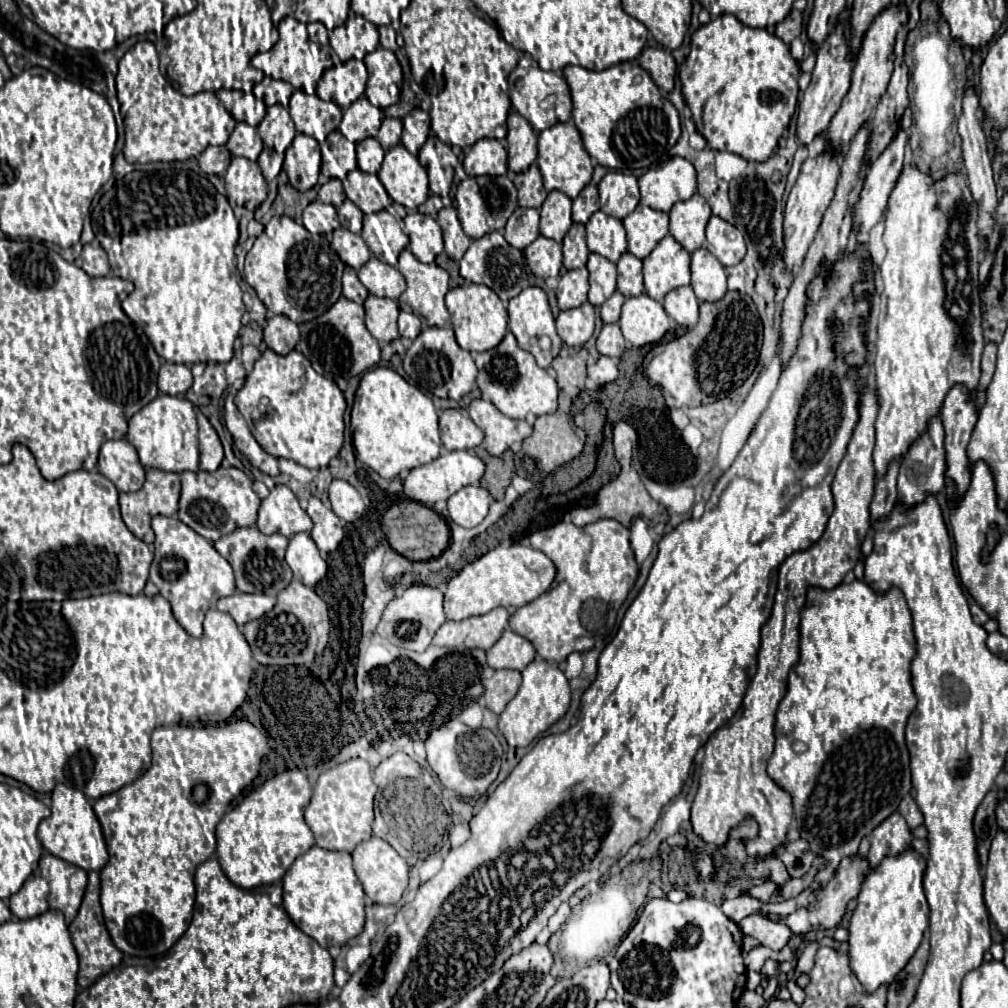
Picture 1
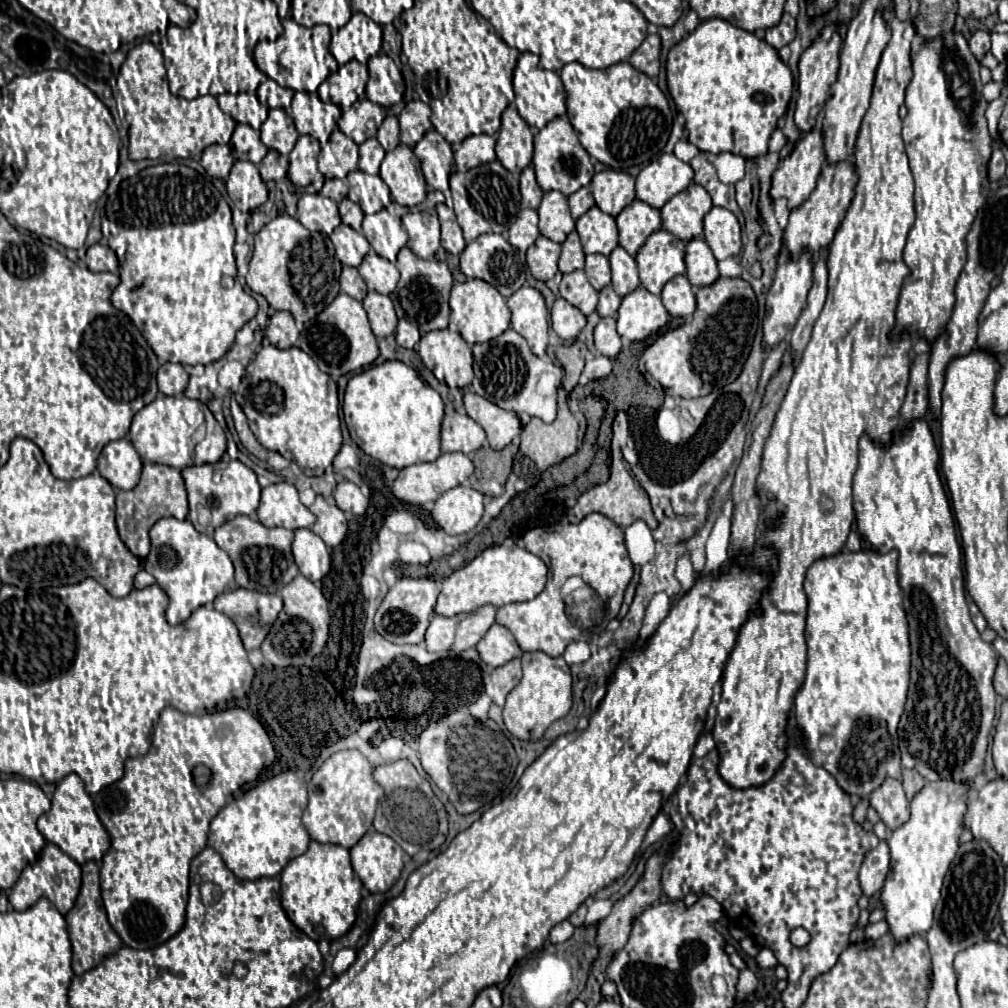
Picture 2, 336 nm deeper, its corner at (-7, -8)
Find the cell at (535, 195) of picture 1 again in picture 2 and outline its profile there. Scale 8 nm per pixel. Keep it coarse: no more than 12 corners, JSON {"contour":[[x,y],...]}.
{"contour":[[532,166],[520,174],[524,208],[538,208],[544,192]]}

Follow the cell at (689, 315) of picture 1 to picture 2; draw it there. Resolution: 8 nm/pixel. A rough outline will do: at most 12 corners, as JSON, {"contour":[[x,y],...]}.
{"contour":[[686,276],[662,290],[670,316],[692,316],[696,294]]}

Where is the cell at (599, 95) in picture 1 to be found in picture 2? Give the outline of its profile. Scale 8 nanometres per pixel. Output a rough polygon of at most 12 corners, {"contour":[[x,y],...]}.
{"contour":[[628,62],[560,70],[568,118],[620,172],[660,158],[672,112]]}

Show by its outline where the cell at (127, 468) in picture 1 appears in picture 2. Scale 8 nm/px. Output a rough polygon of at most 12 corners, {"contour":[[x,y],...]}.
{"contour":[[126,438],[110,442],[98,472],[116,490],[134,490],[142,460]]}

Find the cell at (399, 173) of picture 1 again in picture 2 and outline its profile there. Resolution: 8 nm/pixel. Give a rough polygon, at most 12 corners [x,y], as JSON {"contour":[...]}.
{"contour":[[388,152],[380,176],[391,200],[414,208],[426,182],[414,152]]}

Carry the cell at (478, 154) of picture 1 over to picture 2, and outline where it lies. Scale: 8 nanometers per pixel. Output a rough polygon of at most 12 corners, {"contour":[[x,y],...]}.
{"contour":[[470,136],[454,152],[458,172],[496,160],[496,138]]}

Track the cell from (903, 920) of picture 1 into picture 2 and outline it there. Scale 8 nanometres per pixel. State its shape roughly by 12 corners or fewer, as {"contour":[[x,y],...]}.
{"contour":[[930,782],[892,832],[880,906],[894,942],[932,926],[968,786]]}

